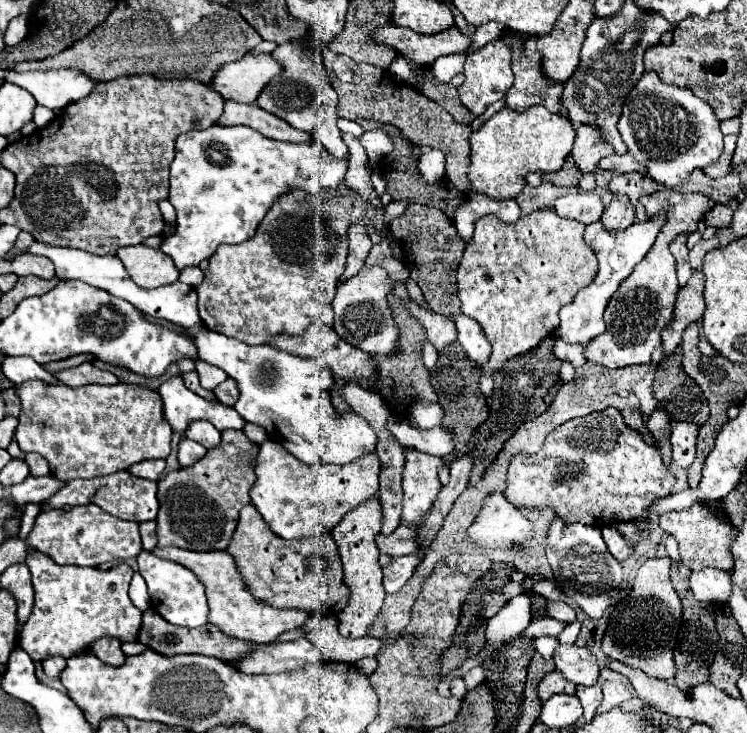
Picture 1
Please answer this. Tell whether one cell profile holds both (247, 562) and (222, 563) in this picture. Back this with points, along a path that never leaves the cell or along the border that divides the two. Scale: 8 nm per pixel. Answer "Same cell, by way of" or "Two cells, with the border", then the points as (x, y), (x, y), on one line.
Two cells, with the border (225, 551), (235, 560), (238, 572), (242, 575), (244, 586), (261, 603), (273, 606), (274, 608), (296, 609), (309, 613)

